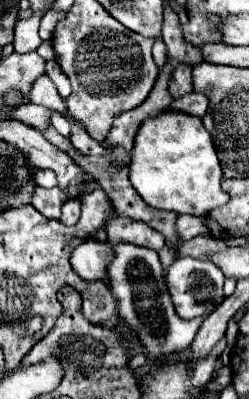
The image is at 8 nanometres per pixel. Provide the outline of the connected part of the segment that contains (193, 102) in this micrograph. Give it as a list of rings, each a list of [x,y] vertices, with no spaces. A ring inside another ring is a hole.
[[[192,91],[192,93],[186,93],[184,97],[180,97],[178,101],[174,101],[170,107],[176,111],[184,111],[190,115],[204,117],[208,103],[210,103],[210,99],[206,99],[206,95],[202,95],[200,91]]]

